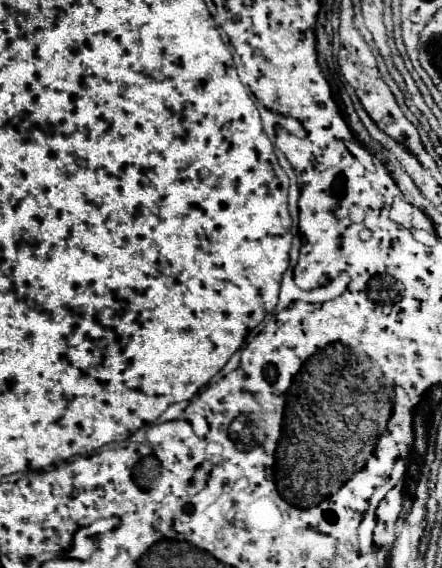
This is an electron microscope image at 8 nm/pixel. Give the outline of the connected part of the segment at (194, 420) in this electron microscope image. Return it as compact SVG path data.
M189 414L187 416L187 420L191 422L191 426L193 426L193 430L195 430L195 434L197 436L205 436L207 434L207 430L209 430L209 424L207 424L207 420L203 418L203 416L199 416L199 414Z

